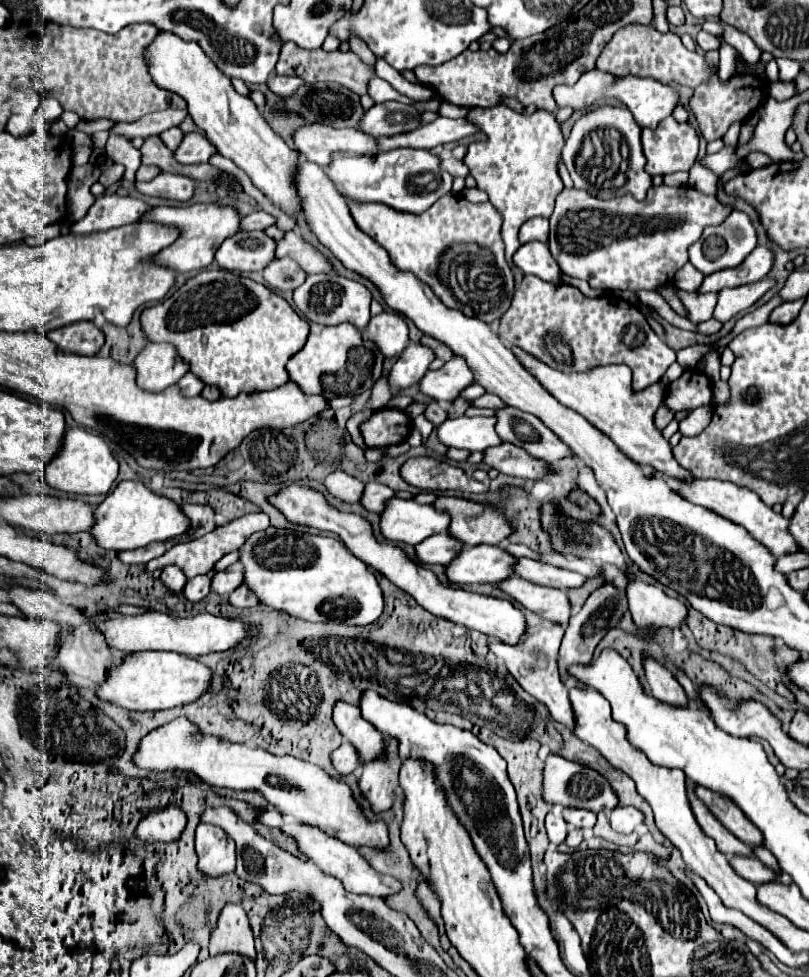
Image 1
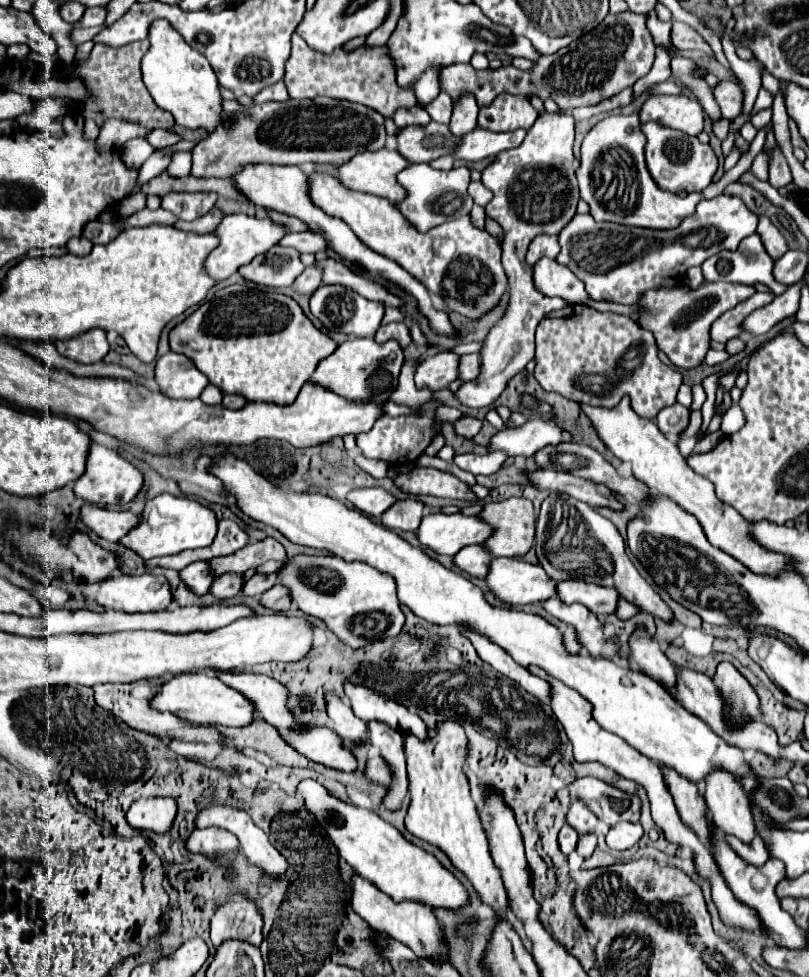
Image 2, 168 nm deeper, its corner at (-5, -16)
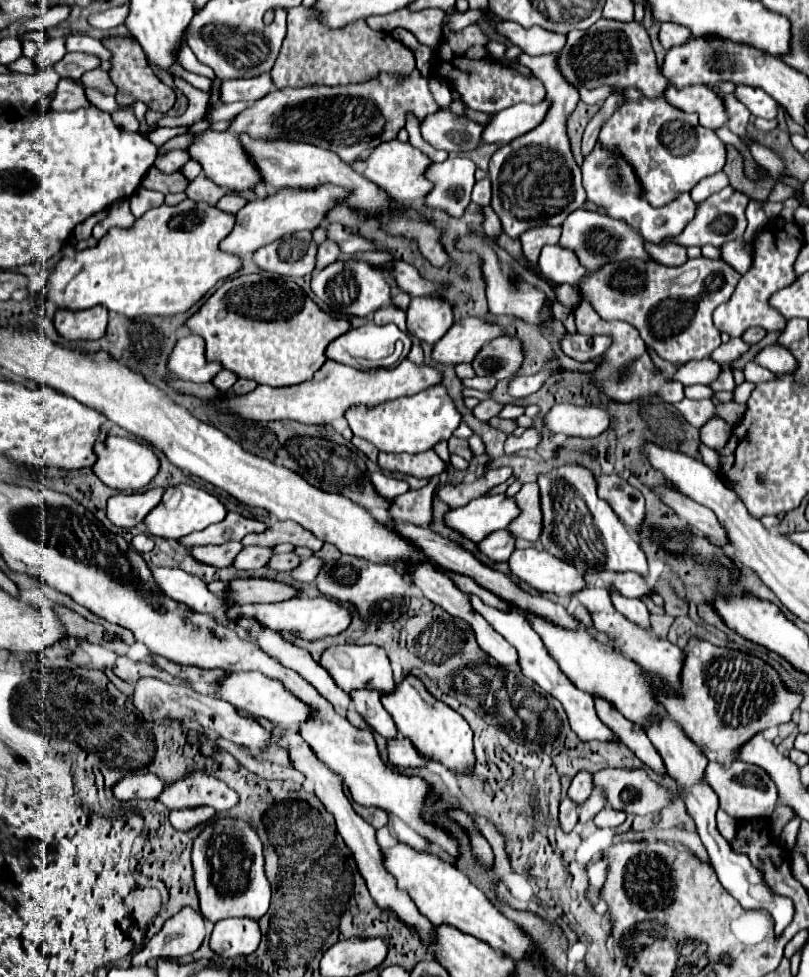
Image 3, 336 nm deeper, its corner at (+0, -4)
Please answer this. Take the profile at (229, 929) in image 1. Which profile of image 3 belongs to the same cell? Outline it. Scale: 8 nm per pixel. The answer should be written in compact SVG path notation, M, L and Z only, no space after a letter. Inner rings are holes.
M217 814L209 820L193 842L193 880L201 904L201 914L213 924L225 918L259 920L269 910L271 886L265 876L263 842L257 830L243 818Z

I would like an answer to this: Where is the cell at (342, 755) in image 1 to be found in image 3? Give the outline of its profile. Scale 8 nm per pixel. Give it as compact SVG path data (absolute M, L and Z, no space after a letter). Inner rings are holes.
M397 736L395 740L389 742L389 760L399 768L409 768L409 766L415 768L415 766L425 766L429 762L425 756L419 756L411 740L403 736Z

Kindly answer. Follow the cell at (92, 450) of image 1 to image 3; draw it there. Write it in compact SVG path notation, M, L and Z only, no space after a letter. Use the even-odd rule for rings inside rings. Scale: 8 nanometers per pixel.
M109 436L103 444L95 446L95 452L99 456L93 466L97 478L101 478L109 488L115 488L115 490L141 490L159 472L159 458L153 452L153 448L149 448L149 444L133 440L133 438Z

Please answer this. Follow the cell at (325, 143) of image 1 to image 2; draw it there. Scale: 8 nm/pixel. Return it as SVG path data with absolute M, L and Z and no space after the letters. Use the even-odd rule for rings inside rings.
M380 148L376 152L360 152L344 164L336 164L336 180L346 188L376 194L392 202L404 198L404 188L396 182L396 174L408 166L408 160L396 150Z

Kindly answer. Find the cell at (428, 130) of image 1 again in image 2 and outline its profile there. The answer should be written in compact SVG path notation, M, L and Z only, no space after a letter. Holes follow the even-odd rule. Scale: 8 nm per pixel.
M474 128L472 132L460 136L458 148L452 150L454 160L484 160L488 156L496 156L502 150L516 148L526 136L526 130L512 132L490 132L484 128Z

